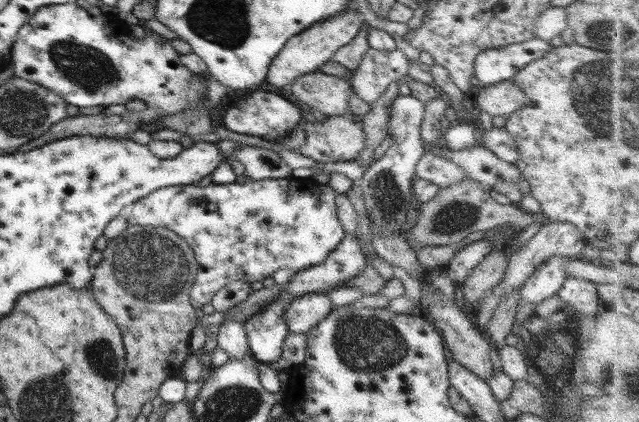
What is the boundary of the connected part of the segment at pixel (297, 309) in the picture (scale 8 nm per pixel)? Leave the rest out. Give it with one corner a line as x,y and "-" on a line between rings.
325,293
303,294
289,302
283,312
283,321
292,334
307,334
332,309

